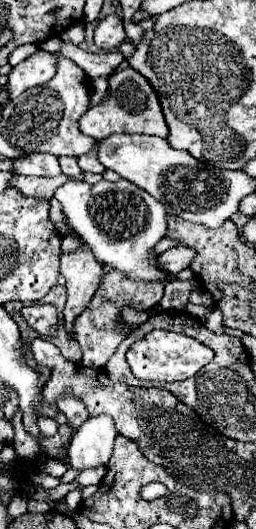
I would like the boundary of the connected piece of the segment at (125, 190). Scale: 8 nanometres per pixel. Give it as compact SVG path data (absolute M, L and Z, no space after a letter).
M120 179L118 183L100 181L96 185L68 181L54 197L62 203L62 213L66 215L72 233L90 247L94 259L102 265L110 265L128 279L142 283L156 283L170 277L154 253L156 243L166 237L166 209L146 191L126 179Z

